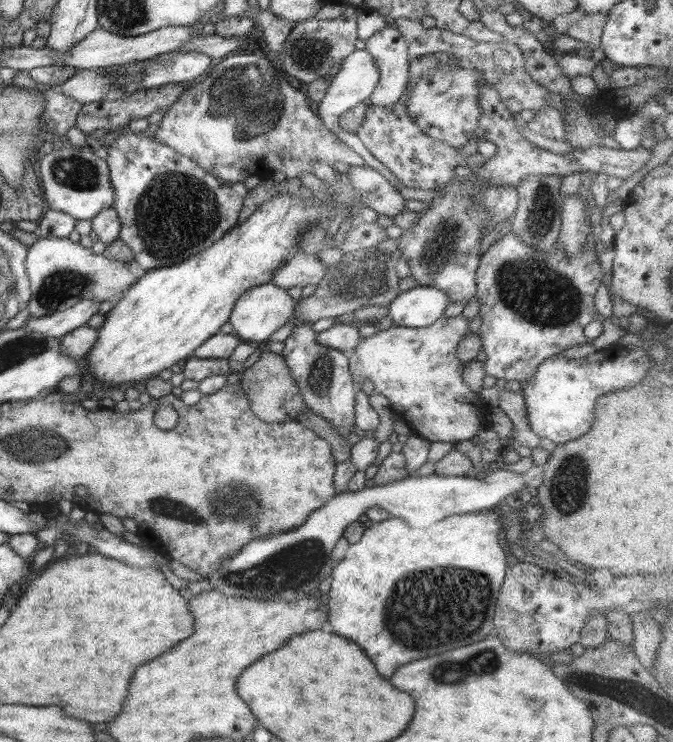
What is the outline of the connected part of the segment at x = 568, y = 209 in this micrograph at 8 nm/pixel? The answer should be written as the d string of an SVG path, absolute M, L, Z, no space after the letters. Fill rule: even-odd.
M578 194L563 197L560 233L556 240L560 251L568 257L576 255L586 242L585 236L590 231L590 225L585 219L585 213Z

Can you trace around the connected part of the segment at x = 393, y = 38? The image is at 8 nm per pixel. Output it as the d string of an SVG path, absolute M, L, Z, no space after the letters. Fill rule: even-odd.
M385 24L365 40L364 49L373 58L380 74L377 85L367 99L369 105L395 104L405 90L409 74L405 39L396 27Z

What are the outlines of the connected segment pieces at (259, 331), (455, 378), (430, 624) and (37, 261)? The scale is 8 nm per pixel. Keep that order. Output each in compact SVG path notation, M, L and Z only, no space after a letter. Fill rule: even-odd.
M271 283L249 287L233 303L229 318L226 320L232 326L232 333L241 342L249 342L256 345L265 344L266 338L280 326L289 322L290 316L296 303L286 290Z
M461 314L456 317L441 316L425 328L407 328L391 326L386 330L375 331L367 338L362 338L348 358L348 367L352 380L361 386L363 380L370 380L374 385L374 394L385 396L390 409L397 412L412 434L417 434L431 442L449 442L453 446L463 440L469 440L482 427L480 423L493 412L486 406L475 391L471 391L461 381L464 365L455 357L455 350L461 337L467 333L468 319Z
M489 509L486 513L479 511L449 515L425 528L412 527L404 519L391 516L385 520L373 522L369 528L362 532L361 538L358 539L357 543L349 545L343 559L336 562L333 571L330 573L333 580L330 582L325 604L327 608L326 618L331 624L331 630L335 634L339 634L339 636L349 638L353 644L357 644L365 652L365 656L369 660L373 660L373 666L375 666L375 670L377 670L377 674L381 678L389 678L393 674L393 670L397 666L405 664L405 662L427 658L427 656L435 656L435 654L441 654L445 650L451 650L451 648L459 648L459 646L467 646L467 644L487 639L489 632L494 629L492 621L497 595L505 577L505 570L508 568L505 554L503 554L499 540L497 540L501 526L499 521L497 521L499 515L500 512L496 509Z
M38 237L28 248L24 265L30 288L27 307L31 317L61 312L81 300L109 300L117 290L130 286L134 280L128 262L94 254L69 238Z

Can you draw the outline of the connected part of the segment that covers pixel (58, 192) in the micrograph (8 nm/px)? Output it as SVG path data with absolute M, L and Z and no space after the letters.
M57 143L49 154L39 159L39 180L46 208L67 214L75 221L91 221L97 212L111 208L113 204L113 189L109 184L106 162L86 146Z

